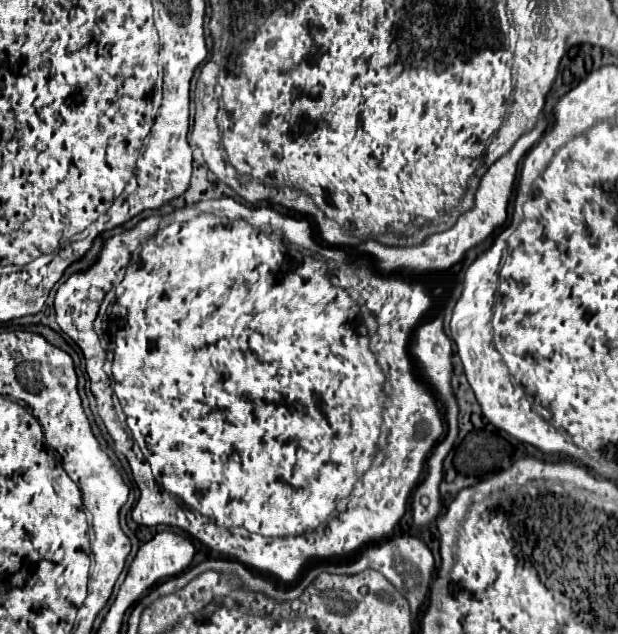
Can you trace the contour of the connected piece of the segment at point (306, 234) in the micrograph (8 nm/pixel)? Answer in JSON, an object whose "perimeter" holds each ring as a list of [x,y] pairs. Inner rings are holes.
{"perimeter":[[[221,198],[221,199],[216,199],[216,200],[210,200],[210,201],[208,201],[208,202],[207,202],[207,201],[206,201],[206,205],[205,205],[205,204],[204,204],[204,205],[202,205],[202,204],[201,204],[201,203],[198,203],[198,204],[196,204],[196,206],[186,206],[186,210],[176,210],[176,212],[174,212],[174,214],[170,214],[170,216],[150,216],[150,218],[146,218],[146,220],[142,220],[142,222],[138,222],[138,226],[136,226],[136,228],[132,228],[132,230],[128,230],[128,232],[124,232],[124,234],[118,234],[118,235],[115,235],[115,236],[112,236],[112,237],[110,237],[110,238],[109,238],[109,239],[108,239],[108,240],[106,240],[106,241],[105,241],[105,243],[104,243],[104,246],[103,246],[103,248],[102,248],[102,251],[101,251],[101,253],[100,253],[100,256],[99,256],[99,260],[98,260],[98,262],[96,262],[96,264],[94,264],[94,266],[92,266],[92,268],[90,268],[90,270],[88,270],[88,272],[84,272],[84,274],[73,274],[73,275],[71,275],[71,276],[70,276],[70,277],[69,277],[69,278],[68,278],[68,280],[66,280],[66,282],[64,282],[64,284],[62,284],[62,286],[60,286],[60,288],[58,288],[58,290],[56,290],[56,296],[54,296],[54,310],[56,310],[56,322],[58,322],[58,326],[60,326],[60,330],[62,330],[62,334],[64,334],[64,336],[68,336],[68,338],[72,338],[72,340],[74,340],[74,342],[76,342],[76,344],[78,344],[78,346],[80,346],[80,350],[82,350],[82,354],[83,354],[83,355],[84,355],[84,360],[86,360],[86,372],[88,372],[88,376],[90,376],[90,384],[92,384],[92,394],[94,394],[94,396],[96,396],[96,402],[98,402],[98,414],[100,414],[100,418],[102,418],[102,422],[104,422],[104,426],[106,426],[106,430],[108,430],[108,434],[110,434],[110,436],[112,436],[112,440],[114,440],[114,444],[116,444],[116,450],[120,450],[120,452],[122,452],[122,454],[124,454],[124,456],[126,456],[126,460],[130,460],[130,466],[132,466],[132,472],[134,472],[134,482],[136,482],[136,486],[138,486],[138,488],[140,488],[140,500],[138,500],[138,502],[136,502],[136,506],[134,506],[134,508],[132,508],[132,520],[134,520],[134,522],[136,522],[136,524],[144,524],[144,526],[156,526],[156,524],[168,524],[168,526],[176,526],[176,528],[182,528],[182,530],[186,530],[186,532],[188,532],[188,534],[190,534],[190,536],[194,536],[194,538],[198,538],[198,540],[200,540],[200,542],[202,542],[202,544],[206,544],[206,546],[208,546],[208,548],[212,548],[212,550],[216,550],[216,552],[220,552],[220,554],[224,554],[224,556],[226,556],[226,558],[234,558],[234,560],[238,560],[238,562],[242,562],[242,564],[246,564],[246,566],[250,566],[250,568],[252,568],[252,570],[256,570],[256,572],[270,572],[270,574],[272,574],[272,576],[276,576],[276,578],[278,578],[278,580],[280,580],[280,582],[292,582],[292,580],[296,580],[296,578],[298,578],[298,576],[300,576],[300,572],[302,572],[302,570],[304,570],[304,562],[306,562],[306,560],[310,560],[310,558],[332,558],[332,556],[340,556],[340,558],[342,558],[342,556],[344,556],[344,554],[354,554],[354,552],[356,552],[356,550],[358,550],[358,548],[360,548],[360,546],[364,546],[364,544],[366,544],[366,542],[368,542],[368,544],[370,544],[370,542],[378,542],[378,540],[382,540],[382,538],[386,538],[386,536],[390,536],[390,534],[392,534],[392,530],[394,530],[394,526],[396,526],[396,524],[398,524],[398,522],[400,522],[400,518],[402,518],[402,516],[404,516],[404,512],[406,512],[406,502],[408,502],[408,498],[410,498],[410,494],[412,494],[412,488],[414,488],[414,486],[416,486],[416,484],[418,484],[418,482],[420,482],[420,478],[422,478],[422,470],[424,470],[424,464],[426,464],[426,458],[428,458],[428,456],[430,456],[430,452],[432,452],[432,448],[434,448],[434,444],[436,444],[436,442],[438,442],[438,440],[440,440],[440,436],[442,436],[442,434],[444,434],[444,420],[442,420],[442,416],[440,416],[440,410],[438,410],[438,404],[436,404],[436,398],[434,398],[434,394],[432,394],[432,392],[430,392],[430,388],[428,388],[428,386],[426,386],[426,384],[424,384],[424,382],[422,382],[422,380],[420,380],[420,378],[418,378],[418,376],[416,376],[416,370],[414,370],[414,364],[412,364],[412,360],[410,360],[410,354],[408,354],[408,348],[406,348],[406,346],[408,346],[408,340],[410,340],[410,334],[412,334],[412,330],[414,330],[414,328],[416,328],[416,326],[418,326],[418,320],[420,320],[420,318],[422,318],[422,316],[424,316],[424,313],[425,313],[425,312],[426,312],[426,311],[425,311],[425,310],[428,310],[428,308],[430,308],[430,304],[432,304],[432,300],[430,300],[430,296],[428,296],[428,292],[426,292],[426,288],[424,288],[424,286],[422,286],[422,284],[418,284],[418,282],[414,282],[414,280],[410,280],[410,278],[402,278],[402,276],[396,276],[396,274],[390,274],[390,276],[386,276],[386,274],[378,274],[378,272],[376,272],[376,270],[374,270],[374,268],[372,268],[372,264],[370,264],[370,260],[368,260],[368,258],[362,258],[362,256],[360,256],[360,258],[356,258],[356,256],[348,256],[348,254],[346,254],[346,252],[344,252],[344,250],[340,250],[340,248],[332,248],[332,246],[322,246],[322,244],[320,244],[320,242],[316,242],[316,240],[314,240],[314,234],[312,234],[312,226],[310,226],[310,224],[308,224],[308,222],[306,222],[306,220],[302,220],[302,218],[292,218],[292,216],[284,216],[284,214],[280,214],[280,212],[276,212],[276,210],[272,210],[272,208],[256,208],[256,210],[250,210],[250,208],[244,208],[244,206],[242,206],[242,204],[240,204],[240,202],[236,202],[236,200],[230,200],[230,198]],[[188,212],[192,212],[192,214],[190,214],[190,216],[192,216],[192,218],[194,218],[194,216],[198,216],[198,218],[194,218],[194,220],[190,220],[190,222],[184,222],[184,224],[176,224],[176,220],[188,220],[188,218],[190,218],[190,216],[188,216]],[[248,222],[252,222],[252,226],[256,226],[256,228],[260,228],[260,226],[270,226],[270,224],[272,224],[272,222],[274,222],[274,224],[272,224],[272,228],[270,228],[270,230],[276,230],[276,234],[280,234],[280,238],[284,238],[284,240],[286,240],[286,242],[292,242],[292,244],[294,244],[294,246],[292,246],[292,244],[286,244],[286,242],[284,242],[284,240],[280,240],[280,238],[278,238],[278,236],[276,236],[276,234],[272,234],[272,232],[262,232],[262,230],[254,230],[254,228],[252,228],[252,226],[250,226],[250,224],[248,224]],[[142,244],[144,244],[144,248],[142,248],[142,254],[140,254],[140,260],[138,260],[138,262],[136,262],[136,264],[132,264],[132,266],[130,266],[130,268],[128,268],[128,270],[126,270],[126,266],[129,266],[129,264],[130,264],[130,258],[131,258],[131,256],[132,256],[132,252],[134,252],[134,250],[136,250],[136,248],[140,248],[140,246],[142,246]],[[298,246],[300,246],[300,248],[304,248],[304,250],[310,250],[310,252],[312,252],[312,254],[316,254],[316,258],[328,258],[328,262],[334,262],[334,268],[332,268],[332,270],[336,270],[336,278],[340,278],[340,286],[348,286],[348,290],[356,290],[356,292],[358,292],[358,294],[360,294],[360,298],[362,298],[362,304],[366,304],[366,308],[368,308],[368,310],[370,310],[370,312],[372,312],[372,316],[374,316],[374,318],[376,318],[376,322],[378,322],[378,336],[380,336],[380,344],[382,344],[382,352],[384,352],[384,358],[386,358],[386,362],[388,362],[388,368],[390,368],[390,370],[388,370],[388,380],[390,380],[390,392],[388,392],[388,398],[386,398],[386,396],[384,396],[384,392],[382,392],[382,388],[384,388],[384,372],[382,372],[382,368],[380,368],[380,366],[378,366],[378,364],[376,364],[376,358],[374,358],[374,354],[372,354],[372,352],[370,352],[370,350],[368,350],[368,332],[366,332],[366,328],[364,328],[364,324],[362,324],[362,320],[360,320],[360,312],[358,312],[358,306],[356,306],[356,300],[352,300],[352,298],[350,298],[350,296],[348,296],[348,292],[346,292],[346,290],[342,290],[342,288],[336,288],[336,286],[332,286],[332,284],[330,284],[330,270],[328,270],[328,268],[326,268],[326,264],[324,264],[324,262],[322,262],[322,260],[314,260],[314,258],[310,258],[310,256],[308,256],[308,254],[304,254],[304,252],[302,252],[302,250],[300,250],[300,248],[298,248]],[[112,286],[116,286],[116,296],[114,296],[114,302],[112,302],[112,306],[110,306],[110,308],[108,308],[108,318],[106,318],[106,320],[104,320],[104,340],[106,340],[106,342],[108,342],[108,352],[104,352],[104,348],[102,348],[102,344],[100,344],[100,338],[98,338],[98,334],[96,334],[96,332],[94,332],[94,320],[96,320],[96,316],[98,316],[98,310],[100,310],[100,304],[102,304],[102,300],[104,300],[104,296],[106,296],[106,294],[108,294],[108,290],[110,290],[110,288],[112,288]],[[106,356],[108,356],[108,360],[110,360],[110,362],[112,362],[112,374],[114,374],[114,380],[116,380],[116,382],[118,382],[118,384],[116,384],[116,386],[114,386],[114,390],[112,390],[112,382],[110,382],[110,378],[108,378],[108,374],[106,374],[106,372],[104,372],[104,362],[106,362]],[[246,406],[256,406],[256,414],[246,414]],[[382,408],[384,408],[384,428],[388,428],[388,436],[386,436],[386,442],[384,442],[384,438],[382,438],[382,436],[380,436],[380,440],[378,440],[378,434],[380,434],[380,424],[382,424]],[[376,446],[378,446],[378,448],[380,448],[380,450],[382,450],[382,452],[384,452],[384,460],[382,460],[382,464],[380,464],[380,466],[376,466],[376,468],[374,468],[374,470],[368,470],[368,468],[370,468],[370,464],[372,464],[372,458],[374,458],[374,456],[376,456],[376,452],[378,452],[378,448],[376,448]],[[212,454],[214,454],[214,460],[216,460],[216,462],[218,462],[218,464],[216,464],[216,466],[206,466],[206,462],[208,462],[208,460],[210,460],[210,456],[212,456]],[[346,496],[348,496],[348,500],[346,500],[346,508],[344,508],[344,510],[342,510],[342,512],[336,512],[336,514],[334,514],[334,513],[335,513],[335,511],[336,511],[336,502],[338,502],[338,500],[340,500],[340,498],[346,498]],[[310,530],[314,530],[314,532],[312,532],[312,534],[306,534],[306,536],[304,536],[304,538],[278,538],[278,540],[264,540],[264,538],[260,538],[260,534],[262,534],[262,536],[268,536],[268,538],[272,538],[272,536],[294,536],[294,534],[304,534],[304,532],[310,532]]]}

